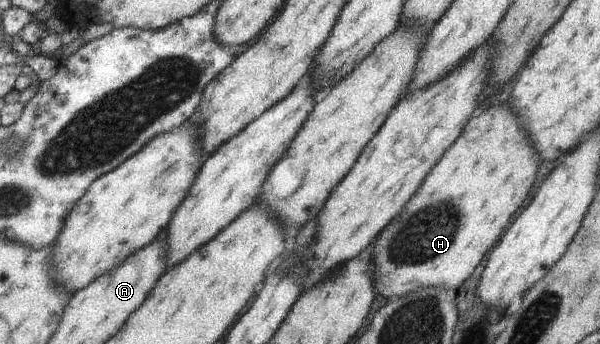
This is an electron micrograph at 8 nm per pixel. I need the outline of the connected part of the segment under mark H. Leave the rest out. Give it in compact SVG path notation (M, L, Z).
M508 105L492 107L490 113L472 117L396 219L379 233L374 247L377 293L392 301L428 285L454 290L466 277L470 277L474 267L500 239L508 227L508 219L526 199L539 163L538 153L528 141L522 123Z

